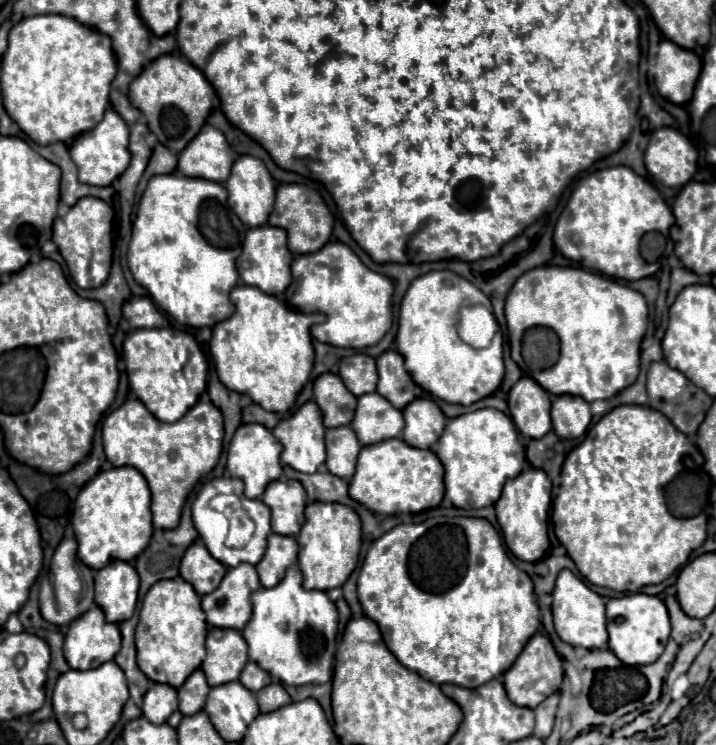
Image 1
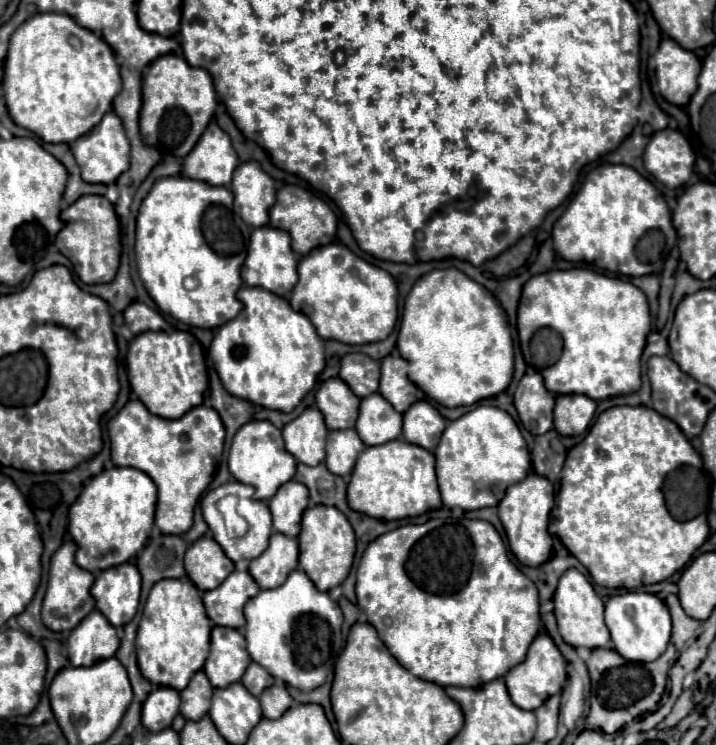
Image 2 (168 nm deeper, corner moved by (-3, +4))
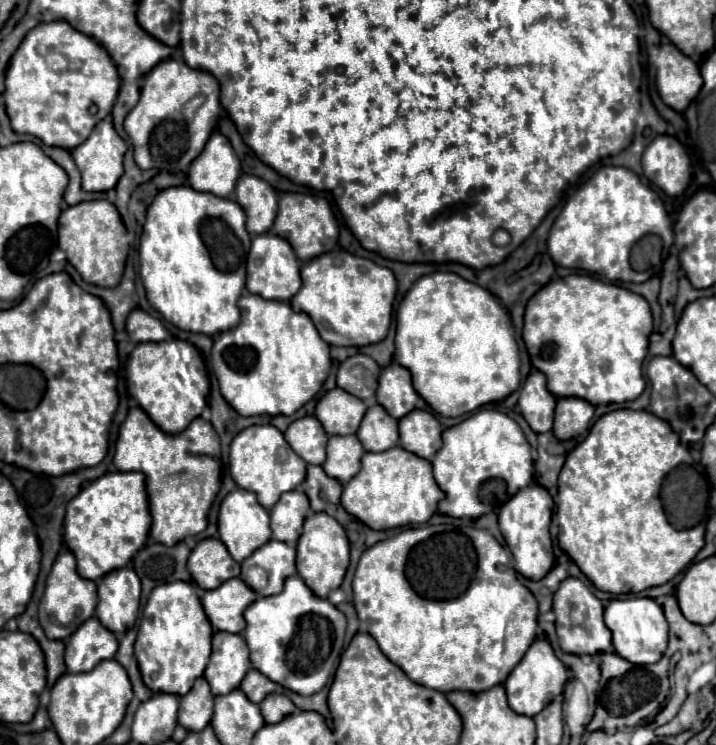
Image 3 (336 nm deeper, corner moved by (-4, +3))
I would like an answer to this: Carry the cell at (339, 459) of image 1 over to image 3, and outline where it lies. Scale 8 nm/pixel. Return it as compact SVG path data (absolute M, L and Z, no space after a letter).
M330 436L328 438L328 458L322 464L324 472L336 478L340 484L346 484L360 470L360 458L364 448L360 440L352 436Z

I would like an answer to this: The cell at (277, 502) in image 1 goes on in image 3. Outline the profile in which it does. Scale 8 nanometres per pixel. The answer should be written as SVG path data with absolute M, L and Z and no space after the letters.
M302 490L284 492L276 506L270 510L270 528L274 538L296 546L306 514L310 512L308 496Z

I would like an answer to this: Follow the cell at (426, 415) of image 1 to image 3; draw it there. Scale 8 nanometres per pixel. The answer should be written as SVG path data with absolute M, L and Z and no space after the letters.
M412 410L400 422L400 446L420 458L432 460L440 450L440 422L426 410Z

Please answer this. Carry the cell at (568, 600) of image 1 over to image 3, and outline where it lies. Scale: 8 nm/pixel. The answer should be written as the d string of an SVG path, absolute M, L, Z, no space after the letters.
M566 578L562 580L560 588L554 592L554 614L556 614L556 632L560 640L560 648L568 654L600 654L612 650L612 636L602 618L602 604L600 600L578 580Z

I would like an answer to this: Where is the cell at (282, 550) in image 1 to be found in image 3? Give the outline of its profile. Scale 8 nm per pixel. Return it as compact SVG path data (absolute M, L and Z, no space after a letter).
M270 540L264 546L260 546L250 558L242 562L242 576L250 566L260 566L268 572L268 586L260 590L260 596L272 596L280 594L284 580L288 576L296 574L296 548L280 542L280 540Z

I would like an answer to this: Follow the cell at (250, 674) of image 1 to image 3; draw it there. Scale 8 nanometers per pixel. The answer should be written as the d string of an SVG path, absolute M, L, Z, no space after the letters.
M250 670L244 676L244 682L240 684L240 690L244 690L244 694L248 694L248 698L252 698L252 702L262 702L268 694L278 692L278 684L268 680L264 674L260 674L258 670Z

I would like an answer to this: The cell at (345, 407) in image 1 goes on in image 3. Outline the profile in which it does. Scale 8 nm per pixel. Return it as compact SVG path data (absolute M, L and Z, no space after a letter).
M334 388L316 404L316 418L328 436L348 436L356 434L366 410L366 402L360 402L360 398L352 398L352 394Z

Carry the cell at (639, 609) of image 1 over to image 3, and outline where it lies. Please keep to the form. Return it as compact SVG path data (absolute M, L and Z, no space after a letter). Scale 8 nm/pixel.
M652 598L612 600L604 610L604 622L612 632L612 646L616 654L632 664L654 664L662 658L668 646L668 622L662 608Z

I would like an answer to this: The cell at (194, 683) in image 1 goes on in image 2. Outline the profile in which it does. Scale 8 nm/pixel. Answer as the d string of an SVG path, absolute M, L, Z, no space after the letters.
M203 671L195 673L187 689L181 691L181 715L187 721L199 721L209 711L211 693L213 693L213 685L209 683L207 675Z

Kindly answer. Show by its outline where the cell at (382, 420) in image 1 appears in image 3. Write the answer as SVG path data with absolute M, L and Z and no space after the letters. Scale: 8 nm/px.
M374 404L368 408L356 436L366 452L384 452L398 444L398 420L394 420L380 404Z

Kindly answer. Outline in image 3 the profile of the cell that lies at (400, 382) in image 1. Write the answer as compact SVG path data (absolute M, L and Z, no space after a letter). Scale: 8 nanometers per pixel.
M390 364L382 368L378 390L376 390L376 402L392 414L392 418L402 418L404 414L412 412L418 402L418 394L412 388L412 380L408 370L400 364Z

